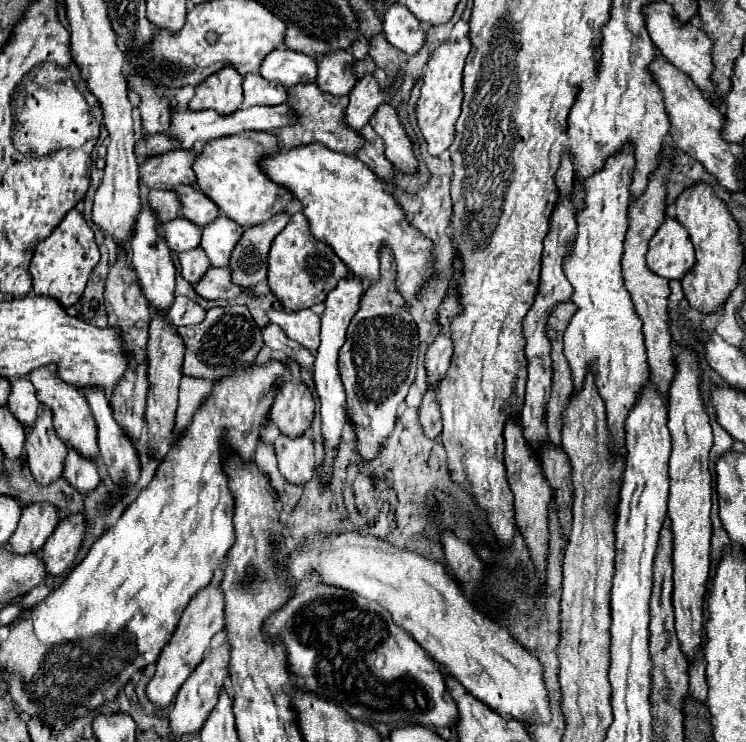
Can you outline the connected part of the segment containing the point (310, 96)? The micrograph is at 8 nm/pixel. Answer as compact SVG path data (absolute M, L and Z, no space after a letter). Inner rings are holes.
M297 84L293 88L287 88L287 104L295 110L297 122L293 126L273 130L281 150L289 150L289 148L311 144L311 142L321 142L329 150L343 152L343 154L355 154L361 148L363 138L357 132L345 128L341 120L341 114L345 112L347 96L331 96L327 92L321 92L317 84Z

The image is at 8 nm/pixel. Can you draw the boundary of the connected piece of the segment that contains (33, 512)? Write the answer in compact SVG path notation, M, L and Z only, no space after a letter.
M41 502L41 504L27 504L27 506L23 508L23 512L21 512L17 530L15 530L13 536L9 538L9 548L11 548L11 552L17 552L17 554L37 554L37 552L43 548L45 540L53 534L53 528L55 528L57 524L59 524L59 512L57 512L55 506L45 504L45 502Z

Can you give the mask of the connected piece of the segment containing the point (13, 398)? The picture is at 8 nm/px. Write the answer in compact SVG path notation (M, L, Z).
M17 378L11 382L11 394L7 398L7 408L25 428L33 424L39 412L39 400L35 396L35 388L29 382L29 378Z

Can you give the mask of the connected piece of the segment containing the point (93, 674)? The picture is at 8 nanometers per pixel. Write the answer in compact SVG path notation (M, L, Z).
M267 360L265 364L253 362L247 368L237 368L233 372L233 376L223 376L221 380L217 380L215 386L213 386L213 390L211 390L211 394L201 402L199 410L195 412L191 424L185 428L185 432L181 434L181 438L171 446L171 450L165 456L165 460L159 464L157 474L153 476L153 480L149 482L149 486L143 488L139 492L139 496L125 508L125 512L119 518L119 522L115 526L111 526L91 546L89 554L83 558L81 564L77 564L73 568L73 572L67 576L65 584L61 584L43 602L39 602L33 608L33 632L37 632L37 642L41 640L39 648L35 648L35 656L31 656L33 658L33 668L27 666L27 672L1 672L1 674L3 674L5 682L9 684L9 694L13 696L11 688L15 688L15 696L13 696L15 700L19 696L21 698L27 696L31 700L31 710L37 710L37 714L41 716L43 722L49 722L51 726L53 724L69 724L71 720L85 716L89 710L101 706L107 700L105 694L107 694L109 688L111 688L111 700L115 700L117 692L131 680L133 674L137 674L141 668L145 668L147 664L153 664L159 658L163 646L169 642L171 634L175 632L185 606L189 604L189 600L193 598L193 594L197 590L201 590L203 586L207 586L211 582L215 568L221 566L221 562L225 560L229 548L235 544L235 530L233 530L233 508L235 508L235 500L233 500L233 494L231 494L231 490L227 486L227 474L223 472L223 446L227 446L233 454L237 454L239 460L245 460L245 464L249 460L253 460L255 450L257 450L257 442L259 442L259 430L261 430L263 422L267 420L267 414L271 410L275 392L283 384L283 378L285 378L285 362L281 362L281 360Z

